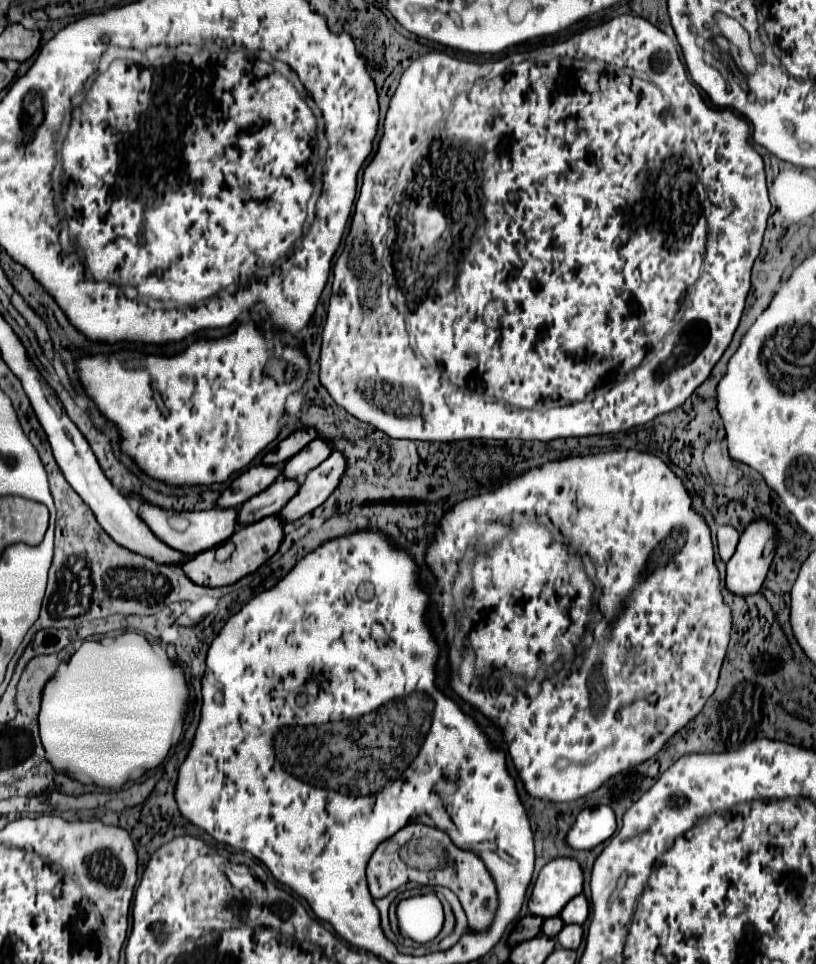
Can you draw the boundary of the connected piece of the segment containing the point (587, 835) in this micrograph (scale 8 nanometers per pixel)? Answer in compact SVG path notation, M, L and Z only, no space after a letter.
M599 805L593 809L581 809L575 823L565 835L565 843L571 849L593 849L599 843L607 841L615 833L615 815L611 807Z

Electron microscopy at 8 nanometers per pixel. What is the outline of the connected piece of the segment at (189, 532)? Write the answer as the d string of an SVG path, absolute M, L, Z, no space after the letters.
M129 493L129 499L137 501L139 517L147 527L153 531L157 539L167 543L171 549L185 553L187 557L195 555L197 551L207 551L217 545L223 545L229 535L235 531L235 511L237 509L209 509L209 511L173 511L159 505L145 501L139 493Z

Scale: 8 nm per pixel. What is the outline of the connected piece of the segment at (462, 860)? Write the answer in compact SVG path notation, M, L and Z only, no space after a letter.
M411 823L403 827L399 833L395 833L391 839L383 841L371 855L367 865L367 883L375 899L385 897L393 889L409 881L429 887L441 885L451 889L459 897L469 917L471 931L483 931L489 927L497 907L497 891L495 885L491 883L491 875L487 875L483 861L475 853L455 847L441 829L421 823Z

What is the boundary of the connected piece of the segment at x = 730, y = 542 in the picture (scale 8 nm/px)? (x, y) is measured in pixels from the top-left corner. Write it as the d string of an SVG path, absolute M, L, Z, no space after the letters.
M719 527L717 531L717 549L719 549L719 557L727 563L731 559L731 555L735 553L735 547L737 547L737 541L739 541L739 533L733 529L733 527Z

